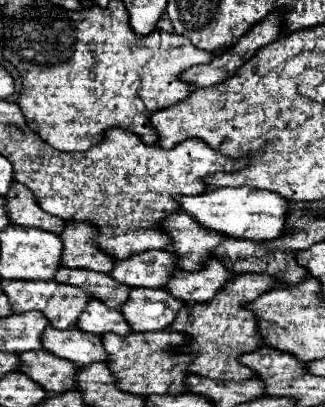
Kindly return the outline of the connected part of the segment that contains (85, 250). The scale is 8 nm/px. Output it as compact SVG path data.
M67 221L65 229L61 231L63 251L61 251L61 265L69 269L91 269L99 273L107 273L111 269L113 259L107 253L99 253L91 245L91 225L79 225L75 221Z

